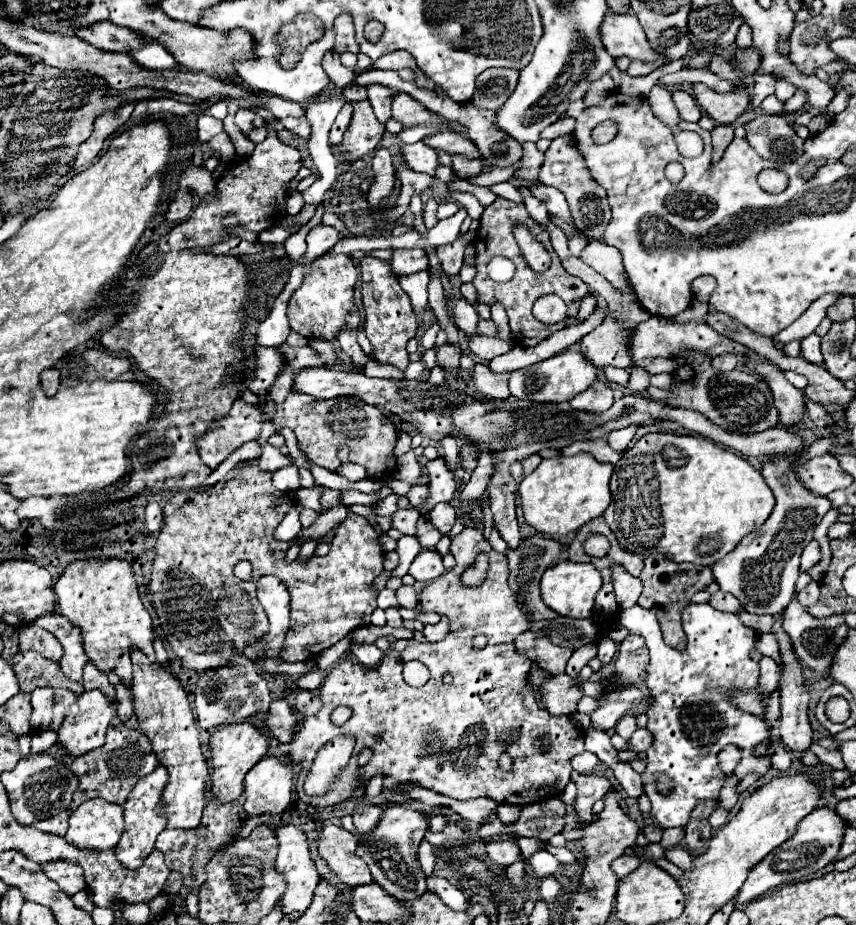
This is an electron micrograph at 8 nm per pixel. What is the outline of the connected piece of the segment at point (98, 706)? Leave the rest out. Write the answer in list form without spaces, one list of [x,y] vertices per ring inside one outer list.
[[[84,691],[80,699],[68,707],[68,713],[64,713],[58,743],[74,757],[102,747],[106,727],[116,715],[116,709],[118,701],[110,701],[102,691]]]

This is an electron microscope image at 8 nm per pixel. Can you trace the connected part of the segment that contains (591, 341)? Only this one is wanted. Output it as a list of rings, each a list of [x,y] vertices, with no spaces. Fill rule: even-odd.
[[[548,215],[546,229],[548,229],[548,233],[550,233],[552,247],[554,247],[554,251],[558,253],[558,257],[560,257],[562,265],[566,267],[566,271],[572,273],[572,275],[576,275],[576,277],[580,277],[580,279],[590,287],[592,293],[600,295],[600,297],[608,303],[608,309],[610,309],[610,315],[606,315],[606,319],[604,319],[594,331],[590,331],[588,335],[582,337],[582,341],[580,341],[580,351],[582,351],[582,355],[584,355],[594,367],[608,367],[608,365],[612,365],[612,367],[630,367],[632,361],[630,361],[630,355],[628,355],[626,337],[630,335],[630,331],[632,331],[638,323],[650,319],[652,315],[640,305],[640,301],[638,301],[634,295],[620,293],[620,291],[614,289],[600,273],[596,273],[592,267],[588,267],[582,259],[572,257],[570,251],[568,251],[568,237],[566,237],[566,233],[552,221],[552,215]]]

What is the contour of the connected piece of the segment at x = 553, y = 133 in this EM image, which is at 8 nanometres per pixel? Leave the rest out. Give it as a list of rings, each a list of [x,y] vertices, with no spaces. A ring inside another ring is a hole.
[[[562,117],[562,119],[558,119],[556,123],[548,125],[548,127],[542,131],[540,137],[545,139],[556,139],[556,137],[560,137],[560,135],[572,133],[572,131],[574,131],[574,125],[576,125],[576,121],[574,121],[572,117]]]

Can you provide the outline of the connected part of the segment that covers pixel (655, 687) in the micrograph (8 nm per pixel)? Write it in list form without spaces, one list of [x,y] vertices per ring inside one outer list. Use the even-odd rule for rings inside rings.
[[[690,603],[684,609],[682,623],[688,637],[684,651],[676,651],[662,641],[656,615],[640,605],[622,609],[620,623],[630,633],[642,635],[650,649],[646,689],[652,705],[648,707],[646,715],[654,743],[646,751],[648,763],[644,771],[644,783],[648,783],[648,797],[652,801],[650,815],[662,825],[662,829],[686,827],[696,801],[718,799],[720,789],[728,779],[728,775],[718,769],[716,755],[720,749],[732,743],[746,751],[732,773],[736,779],[744,779],[752,773],[764,775],[772,765],[770,753],[760,757],[754,753],[758,745],[770,743],[770,729],[764,719],[738,711],[724,699],[724,693],[730,687],[758,687],[758,663],[750,657],[754,651],[756,631],[746,627],[738,615],[716,611],[710,603]],[[660,773],[666,773],[674,783],[668,795],[656,795],[654,781]]]

